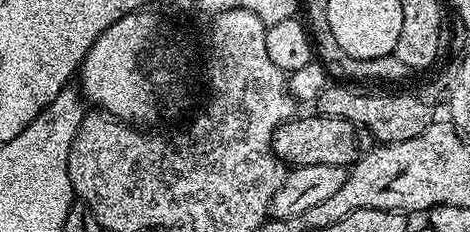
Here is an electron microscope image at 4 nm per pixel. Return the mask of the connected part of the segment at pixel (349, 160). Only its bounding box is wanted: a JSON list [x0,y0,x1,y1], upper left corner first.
[270,116,376,168]

